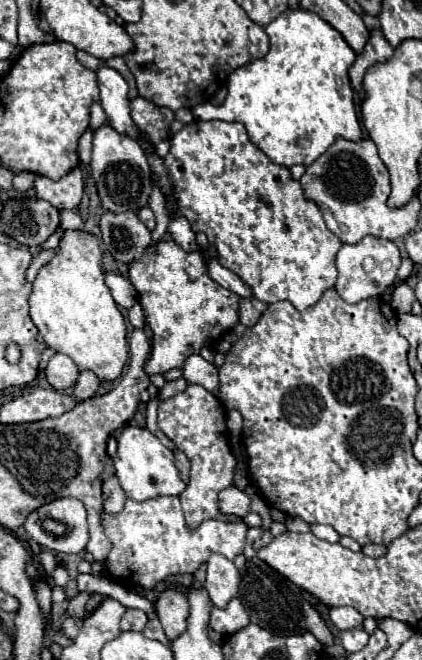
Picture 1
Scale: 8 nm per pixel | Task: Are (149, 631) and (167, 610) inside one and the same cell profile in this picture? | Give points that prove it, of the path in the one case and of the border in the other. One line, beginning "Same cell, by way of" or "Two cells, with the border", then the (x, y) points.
Two cells, with the border (157, 617), (160, 619), (164, 632), (166, 633), (166, 636), (168, 637), (168, 640), (170, 642)

